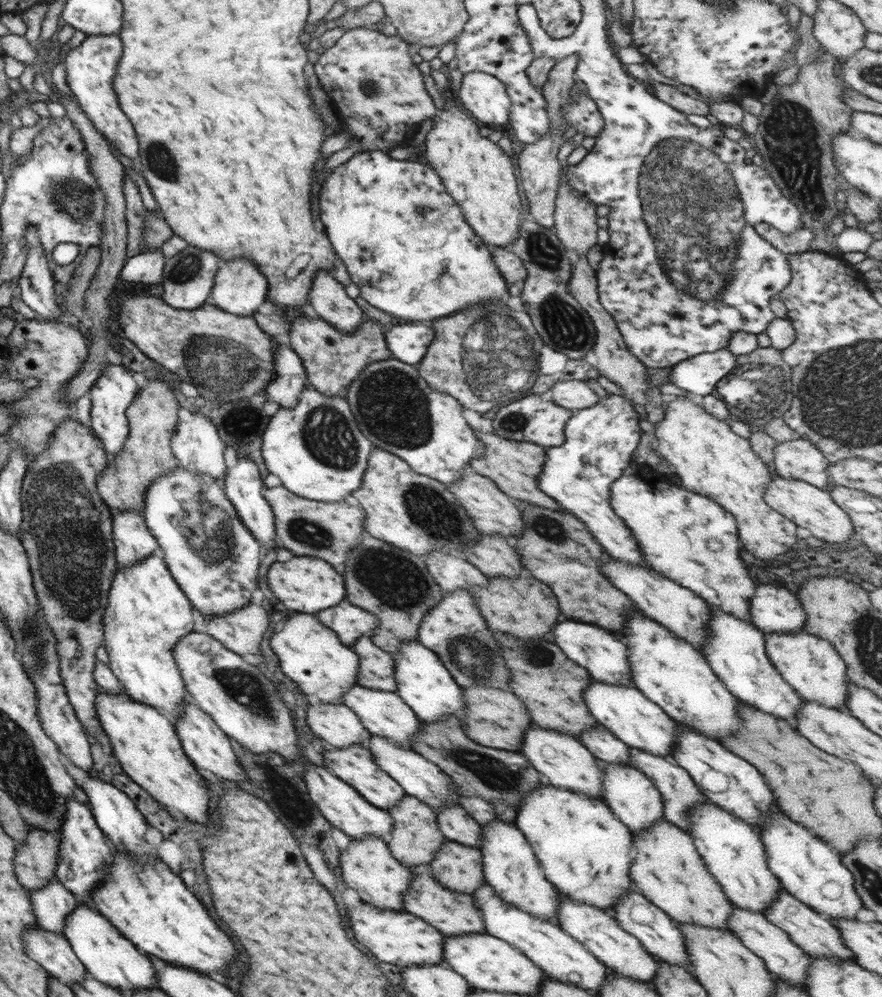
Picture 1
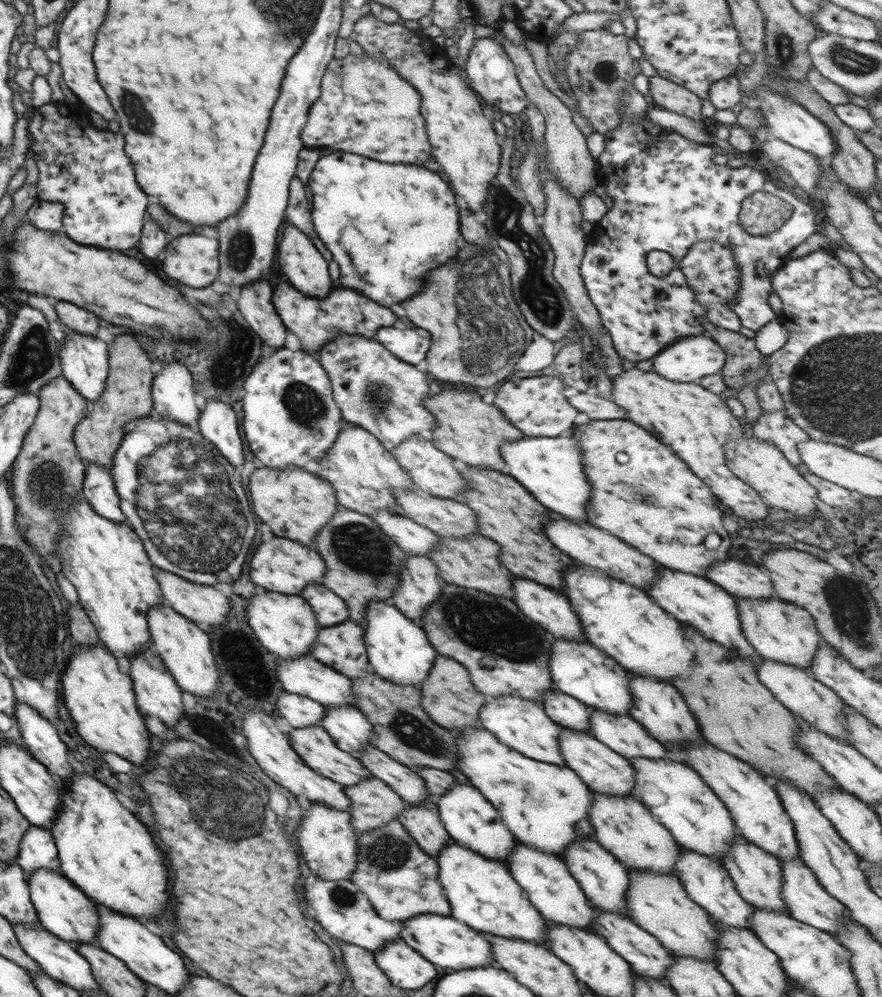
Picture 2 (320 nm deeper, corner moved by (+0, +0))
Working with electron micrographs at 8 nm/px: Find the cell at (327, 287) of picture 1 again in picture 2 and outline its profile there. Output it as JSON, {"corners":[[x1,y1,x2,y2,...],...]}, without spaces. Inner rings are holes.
{"corners":[[287,225,277,244,276,260,290,284,309,297,323,299,334,287,328,273,328,262,294,225]]}

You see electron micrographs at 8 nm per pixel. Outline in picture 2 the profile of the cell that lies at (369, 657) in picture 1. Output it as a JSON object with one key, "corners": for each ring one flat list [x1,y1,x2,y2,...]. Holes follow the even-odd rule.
{"corners":[[349,618,331,627,320,627,309,654,350,680,371,670,364,629]]}

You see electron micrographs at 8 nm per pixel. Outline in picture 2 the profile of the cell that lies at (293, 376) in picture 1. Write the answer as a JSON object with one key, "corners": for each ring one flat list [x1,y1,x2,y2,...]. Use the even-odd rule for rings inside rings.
{"corners":[[258,279,234,292,238,310,264,343,272,348,284,347,286,331,280,315,272,304,270,282]]}

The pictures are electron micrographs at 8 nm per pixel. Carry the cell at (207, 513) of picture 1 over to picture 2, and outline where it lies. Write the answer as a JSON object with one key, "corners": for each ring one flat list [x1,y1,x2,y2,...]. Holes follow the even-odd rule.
{"corners":[[153,412,150,416,146,416,146,418,134,419,130,424,126,424,124,440,122,440,122,444,120,444,113,457,114,464,110,474,120,499,120,508,127,518,126,522,129,523,133,532,136,533,144,544,147,555,154,567,173,572,186,580,203,585,212,585,218,582,231,583,234,580,238,580,242,572,242,566,248,560,248,552,250,552,250,546,253,544,252,538,256,535,256,516,250,502,246,499,246,492,240,480,240,470,234,468,230,462,224,459,210,440,206,440,201,432,194,432,192,428,176,424,176,422,168,422,168,419,164,419]]}

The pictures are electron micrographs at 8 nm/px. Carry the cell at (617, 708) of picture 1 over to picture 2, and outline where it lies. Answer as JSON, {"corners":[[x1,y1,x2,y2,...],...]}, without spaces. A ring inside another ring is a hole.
{"corners":[[554,638,549,656,549,671,553,686,564,694,569,694,587,704,590,709,606,711,613,715,629,715,629,708,633,705,632,690,630,690,629,676,627,670,610,658,605,652,595,647,589,641,576,642,573,640]]}

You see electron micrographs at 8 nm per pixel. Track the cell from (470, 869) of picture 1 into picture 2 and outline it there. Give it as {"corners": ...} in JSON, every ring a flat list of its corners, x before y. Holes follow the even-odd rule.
{"corners":[[428,797,421,805,407,804,397,819,419,847,431,857,437,858,445,844,452,841,440,820,437,803,433,797]]}

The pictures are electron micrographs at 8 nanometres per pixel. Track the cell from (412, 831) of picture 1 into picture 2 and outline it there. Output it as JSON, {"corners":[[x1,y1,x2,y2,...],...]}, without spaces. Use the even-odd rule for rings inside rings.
{"corners":[[368,777,354,786,345,787,351,800,351,825,357,832,383,827,406,808,407,803,384,781]]}

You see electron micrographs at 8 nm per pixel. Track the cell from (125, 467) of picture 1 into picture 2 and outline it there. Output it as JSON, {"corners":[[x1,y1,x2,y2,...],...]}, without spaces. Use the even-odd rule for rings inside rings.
{"corners":[[130,333,114,337,108,356,109,371,103,395,94,404,89,404,88,414,76,426,74,442,86,467,100,466,110,471,114,464,113,456,124,440,126,424,134,419,146,418,154,412,152,381,155,373,148,355]]}

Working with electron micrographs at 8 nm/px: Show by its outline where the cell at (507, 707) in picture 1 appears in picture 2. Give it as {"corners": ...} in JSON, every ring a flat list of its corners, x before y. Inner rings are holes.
{"corners":[[439,654,435,658,428,678,419,689,422,708,436,724,456,732,482,727,479,712,487,697,475,689,467,668,452,657]]}

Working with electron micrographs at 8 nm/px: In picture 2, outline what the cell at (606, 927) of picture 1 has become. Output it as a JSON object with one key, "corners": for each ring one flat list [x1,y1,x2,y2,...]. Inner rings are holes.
{"corners":[[518,841,512,847,511,855,508,855,507,865,511,876,524,890,529,902,546,921,595,932,595,908,584,895,578,881,571,876,567,864,562,859]]}

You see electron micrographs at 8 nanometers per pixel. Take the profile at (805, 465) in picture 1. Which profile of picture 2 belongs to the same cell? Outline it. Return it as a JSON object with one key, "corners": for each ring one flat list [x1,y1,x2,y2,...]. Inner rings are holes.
{"corners":[[785,410,760,414,752,430,755,438,772,443,794,466,802,464,798,444,812,440,802,428,786,416]]}

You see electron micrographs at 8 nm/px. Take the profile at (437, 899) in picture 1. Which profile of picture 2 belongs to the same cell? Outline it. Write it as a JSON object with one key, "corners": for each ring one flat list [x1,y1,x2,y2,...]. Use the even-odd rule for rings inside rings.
{"corners":[[390,820,374,831,357,833,359,853,350,881,368,897,376,915,388,921,410,920,414,916,452,916,452,908,438,881,437,859,426,854,398,820]]}

